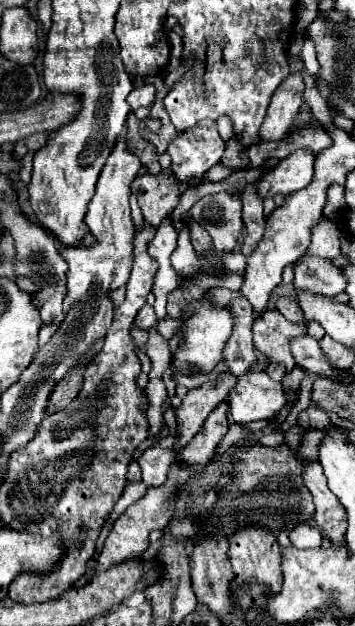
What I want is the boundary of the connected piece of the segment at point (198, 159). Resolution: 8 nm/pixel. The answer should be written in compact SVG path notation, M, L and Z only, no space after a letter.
M198 122L194 128L188 128L184 132L180 132L168 146L168 154L172 158L172 172L174 176L182 182L182 184L190 184L190 180L202 180L204 174L220 162L222 154L224 154L224 148L226 148L226 142L220 138L218 134L218 128L216 128L216 122Z

